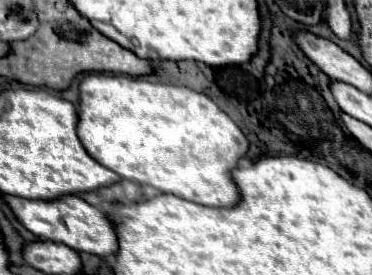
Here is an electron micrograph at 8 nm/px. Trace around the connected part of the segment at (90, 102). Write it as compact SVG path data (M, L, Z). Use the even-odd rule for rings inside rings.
M89 75L81 81L81 105L77 135L89 155L123 179L151 185L161 193L173 193L207 207L233 207L241 193L231 177L237 163L249 151L249 139L237 123L207 95L169 83L151 83L125 75Z

